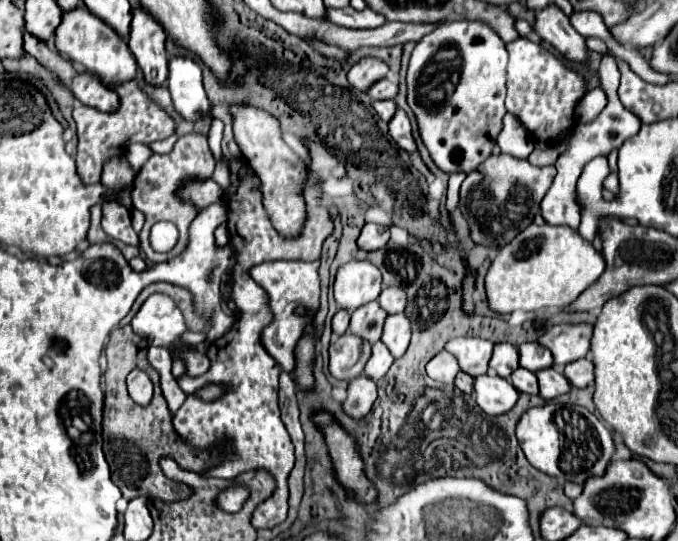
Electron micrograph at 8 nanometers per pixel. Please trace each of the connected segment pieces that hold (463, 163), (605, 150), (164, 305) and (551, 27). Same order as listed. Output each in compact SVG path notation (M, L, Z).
M452 21L442 23L432 33L424 35L412 51L408 65L408 105L414 111L420 127L420 137L428 147L434 163L446 171L470 173L476 169L494 147L494 137L502 129L502 117L506 115L506 63L508 53L500 35L484 21Z
M604 55L599 65L601 87L607 95L608 104L594 121L576 125L572 137L566 143L566 151L558 157L558 161L554 165L558 173L556 173L554 183L548 189L548 193L546 193L546 197L542 199L542 205L540 205L542 207L542 217L550 225L570 225L572 229L578 229L578 225L580 225L580 207L576 203L576 179L582 173L582 167L590 159L594 159L596 155L608 155L614 147L620 147L628 137L632 137L640 129L638 117L634 117L634 113L624 109L624 105L620 103L617 93L620 83L620 71L616 58L612 55Z
M160 293L150 295L132 319L132 329L140 337L148 337L150 345L180 345L180 335L186 331L184 317L176 303Z
M546 5L544 9L536 11L534 31L550 45L554 45L560 53L564 53L568 59L584 61L588 59L586 53L586 39L576 33L576 29L570 25L570 19L560 11L556 5Z

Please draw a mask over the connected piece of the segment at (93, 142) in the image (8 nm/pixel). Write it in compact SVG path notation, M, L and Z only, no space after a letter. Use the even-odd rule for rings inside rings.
M136 79L118 85L116 93L122 101L122 105L116 113L98 113L96 109L88 109L78 101L74 103L72 117L74 117L76 127L78 127L76 167L78 167L78 175L82 177L82 181L86 185L98 183L104 159L112 157L114 151L120 149L124 143L128 143L128 141L152 143L152 141L160 139L160 135L172 135L174 133L174 121L138 89Z

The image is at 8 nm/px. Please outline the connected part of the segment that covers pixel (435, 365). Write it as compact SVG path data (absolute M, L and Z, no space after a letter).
M440 351L440 353L438 353L434 359L430 359L428 365L426 365L426 373L428 373L434 381L440 381L440 383L444 383L444 385L452 385L458 371L460 371L458 359L452 357L452 353L448 353L448 351Z

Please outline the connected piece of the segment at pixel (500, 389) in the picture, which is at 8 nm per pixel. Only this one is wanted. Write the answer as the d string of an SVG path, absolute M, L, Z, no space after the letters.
M480 375L474 381L476 403L488 415L502 415L510 411L518 401L518 391L510 381L498 375Z

